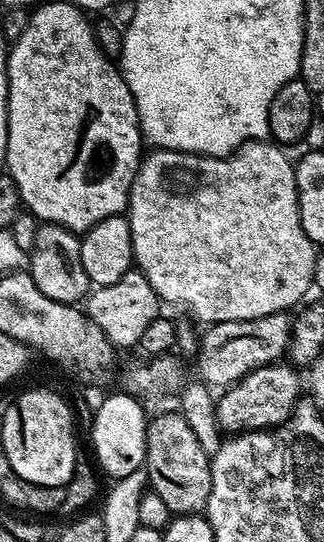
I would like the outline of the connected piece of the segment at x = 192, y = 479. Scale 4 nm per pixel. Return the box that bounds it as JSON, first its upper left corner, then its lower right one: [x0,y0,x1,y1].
[145,411,212,514]

